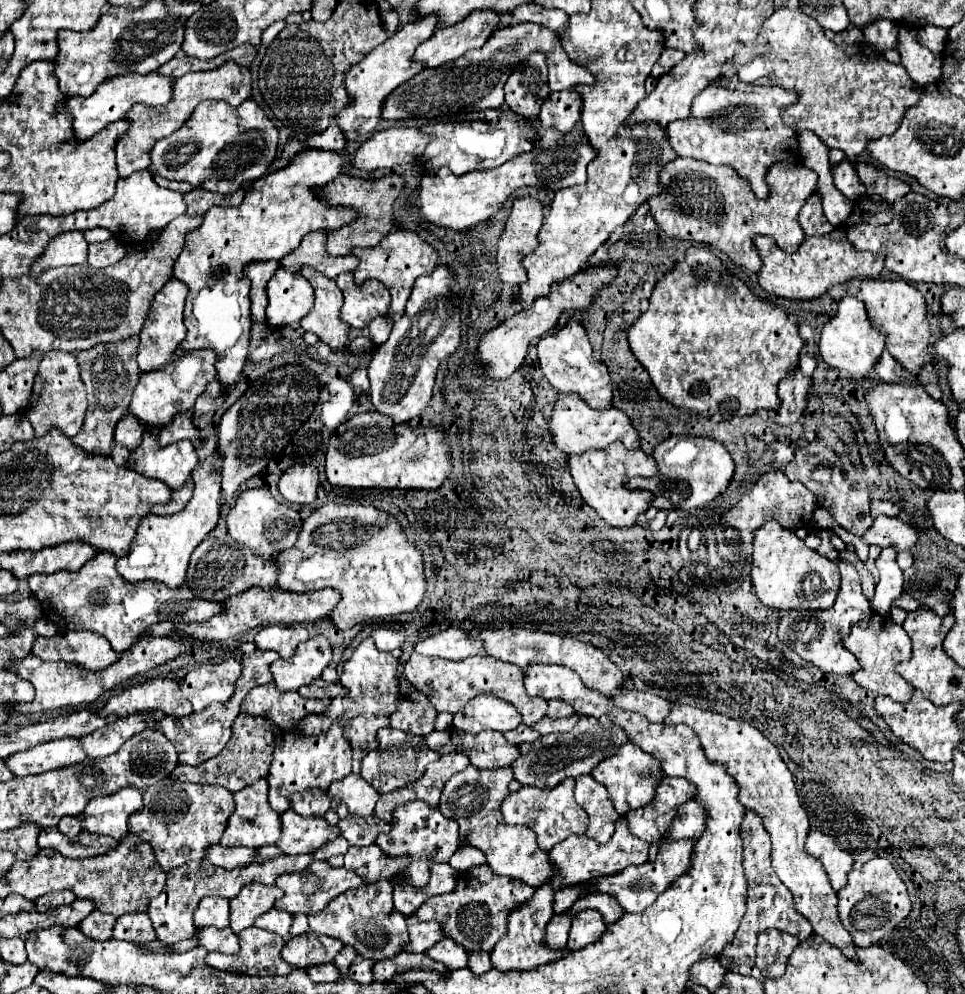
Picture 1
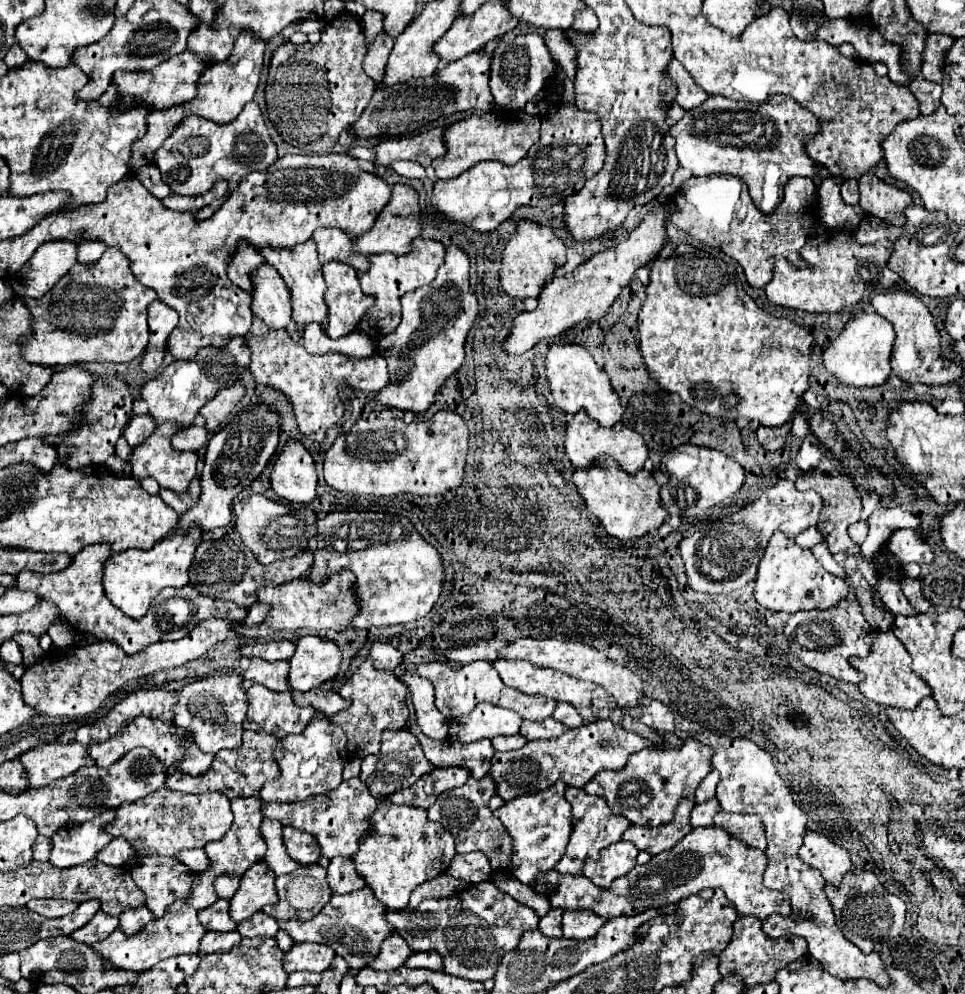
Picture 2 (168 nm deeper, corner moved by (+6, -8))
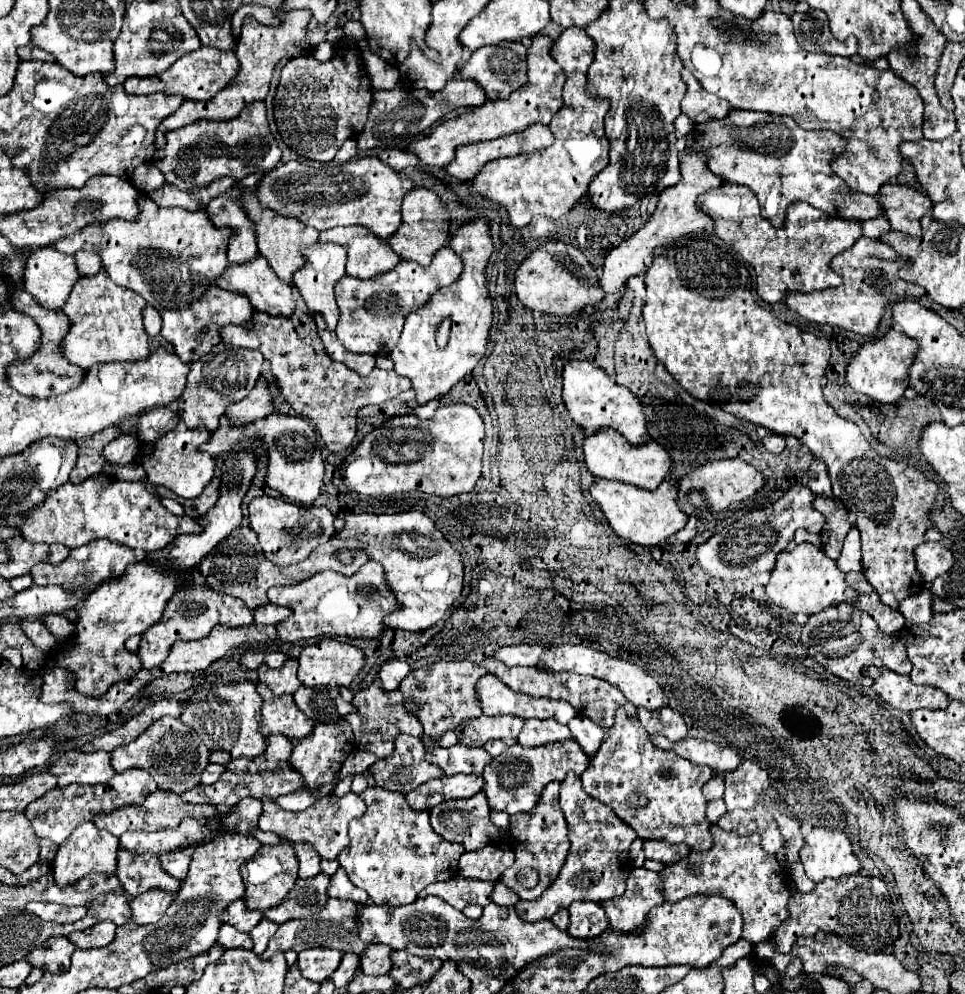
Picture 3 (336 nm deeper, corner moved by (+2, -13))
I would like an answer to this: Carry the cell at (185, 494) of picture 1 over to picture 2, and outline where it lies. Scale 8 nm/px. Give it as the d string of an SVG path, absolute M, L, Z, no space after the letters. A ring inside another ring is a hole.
M193 480L187 488L185 494L177 494L177 492L171 492L171 490L161 490L159 496L163 498L163 502L167 506L171 506L179 516L185 514L195 502L197 502L197 494L199 494L199 482Z

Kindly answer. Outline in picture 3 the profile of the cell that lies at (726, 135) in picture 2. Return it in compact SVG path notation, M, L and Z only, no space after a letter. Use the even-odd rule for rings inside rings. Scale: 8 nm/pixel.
M733 109L725 119L711 119L709 123L697 125L691 137L709 137L701 141L689 141L687 147L693 149L705 149L709 155L709 169L723 177L729 183L741 183L749 187L761 205L761 217L771 221L773 225L781 225L785 221L785 209L795 203L795 201L805 201L833 217L841 219L875 219L883 215L883 209L879 205L877 197L853 193L849 187L845 187L843 179L835 175L831 169L831 161L845 151L847 139L841 137L835 131L805 131L801 129L791 117L783 115L769 115L769 113L757 113L757 111L743 111L743 109Z

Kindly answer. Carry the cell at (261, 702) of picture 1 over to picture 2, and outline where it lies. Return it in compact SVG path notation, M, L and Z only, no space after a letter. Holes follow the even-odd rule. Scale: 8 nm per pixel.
M255 684L247 690L247 698L249 710L243 722L245 730L267 732L277 738L285 738L289 734L301 734L315 716L313 708L299 708L293 702L291 690L273 692Z

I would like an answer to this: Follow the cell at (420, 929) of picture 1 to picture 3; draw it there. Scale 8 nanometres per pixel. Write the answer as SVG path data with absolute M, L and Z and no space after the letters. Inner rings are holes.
M369 945L365 949L365 953L361 955L361 973L363 975L387 975L391 969L391 959L389 953L393 949L391 947L377 947L377 945Z

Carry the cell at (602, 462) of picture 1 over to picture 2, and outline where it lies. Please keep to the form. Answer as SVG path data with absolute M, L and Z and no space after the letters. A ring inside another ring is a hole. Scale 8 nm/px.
M597 460L589 468L577 468L573 472L573 484L583 498L587 510L599 518L605 532L619 540L639 538L651 530L657 530L665 520L667 512L659 506L659 480L653 472L641 468L635 474L629 474L617 466L615 460Z

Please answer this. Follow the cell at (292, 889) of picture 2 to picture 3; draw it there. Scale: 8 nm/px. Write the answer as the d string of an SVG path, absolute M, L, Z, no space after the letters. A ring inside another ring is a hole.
M319 873L311 879L297 879L289 895L279 903L277 907L271 907L265 911L265 917L277 925L291 921L291 919L303 919L309 917L327 903L327 885L329 875Z

